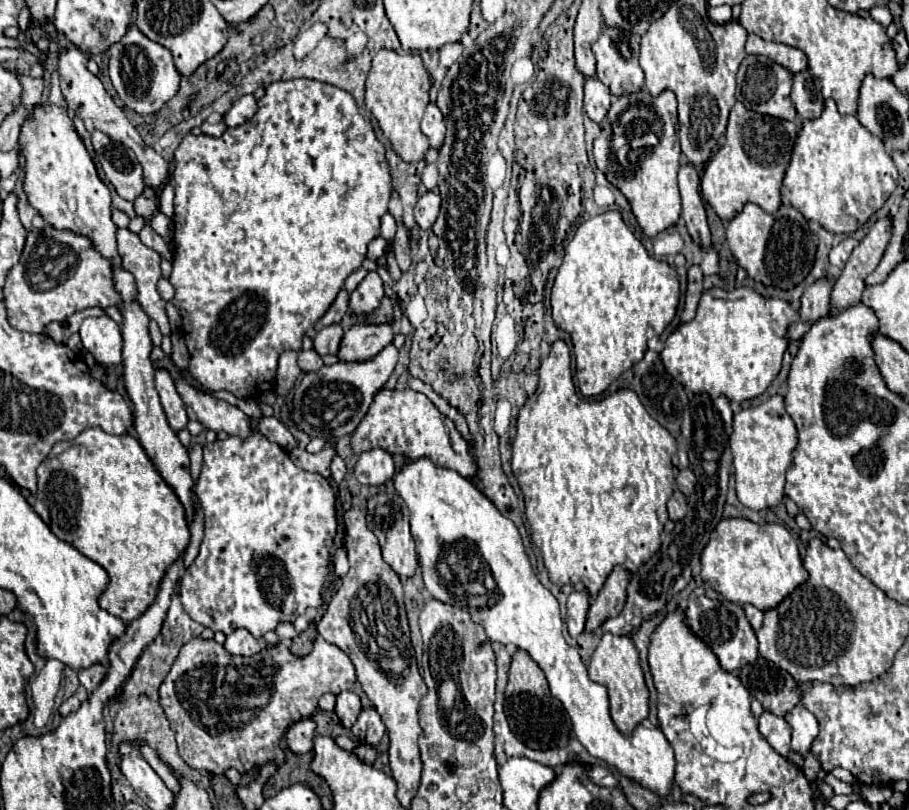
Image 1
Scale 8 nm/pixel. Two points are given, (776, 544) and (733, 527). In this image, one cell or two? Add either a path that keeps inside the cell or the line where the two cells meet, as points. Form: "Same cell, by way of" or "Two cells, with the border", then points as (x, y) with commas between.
Same cell, by way of (771, 550), (765, 540)

